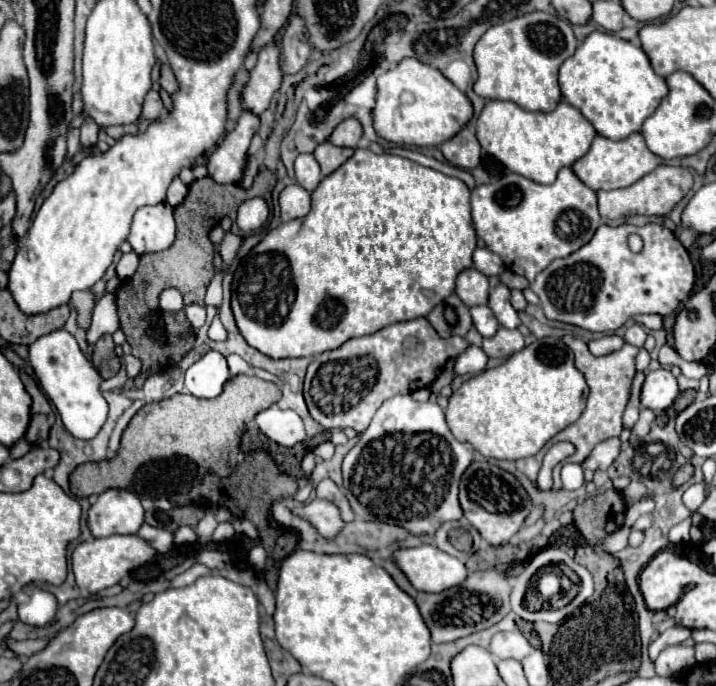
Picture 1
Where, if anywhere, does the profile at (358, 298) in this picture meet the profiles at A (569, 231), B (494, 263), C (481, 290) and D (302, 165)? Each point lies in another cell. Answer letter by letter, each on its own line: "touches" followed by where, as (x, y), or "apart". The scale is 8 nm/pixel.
A: touches (471, 215)
B: touches (472, 257)
C: touches (458, 274)
D: touches (317, 184)

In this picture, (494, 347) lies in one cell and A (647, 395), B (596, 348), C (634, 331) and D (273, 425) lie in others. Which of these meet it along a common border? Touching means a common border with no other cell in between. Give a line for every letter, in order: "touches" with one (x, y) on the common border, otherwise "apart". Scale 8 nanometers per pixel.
A: apart
B: apart
C: apart
D: apart

